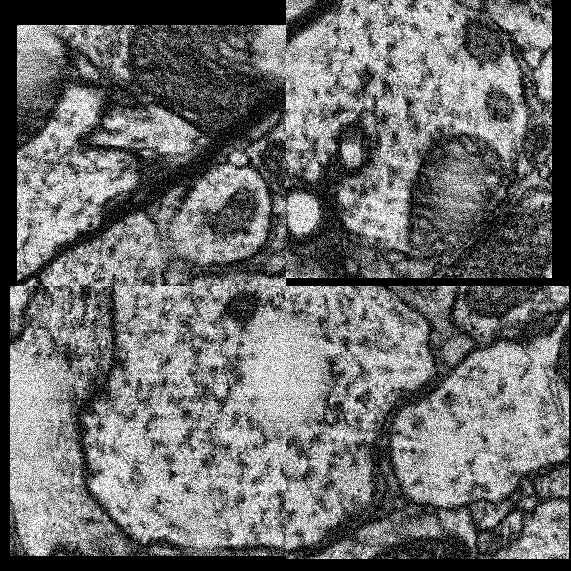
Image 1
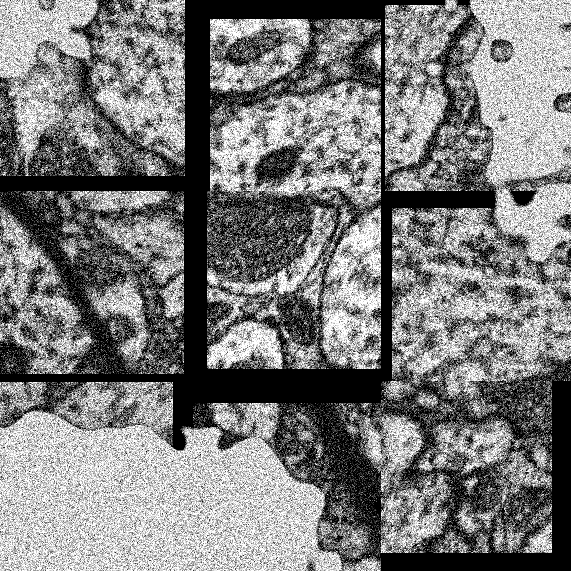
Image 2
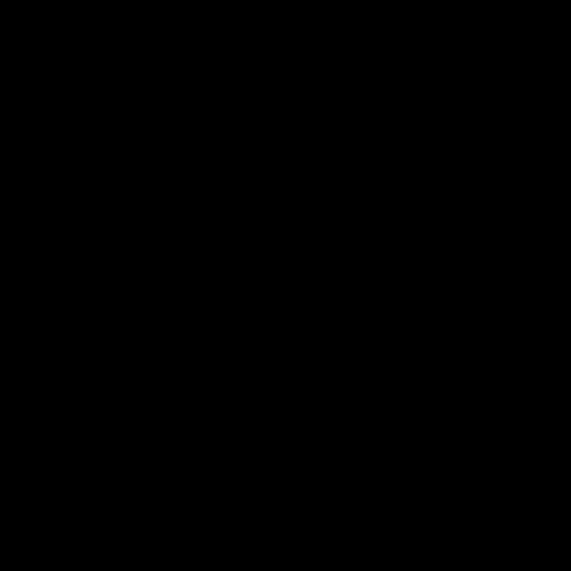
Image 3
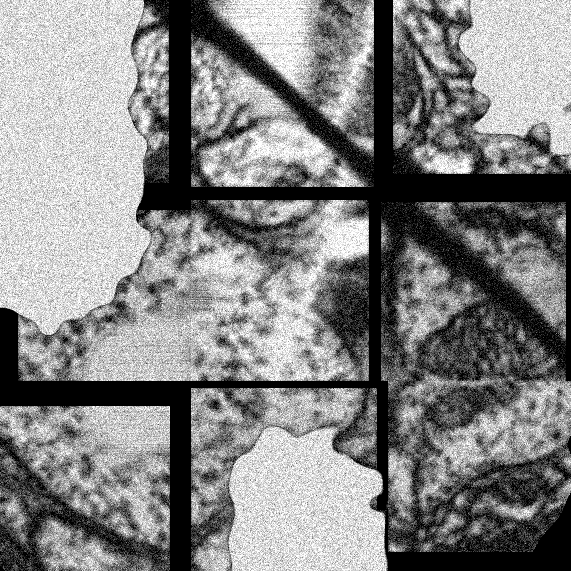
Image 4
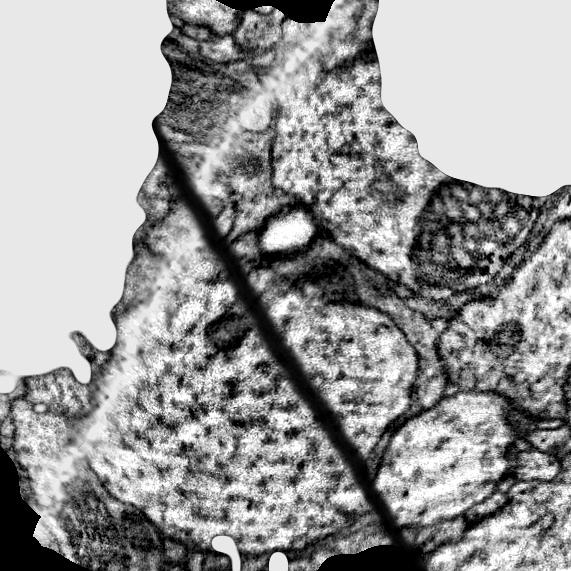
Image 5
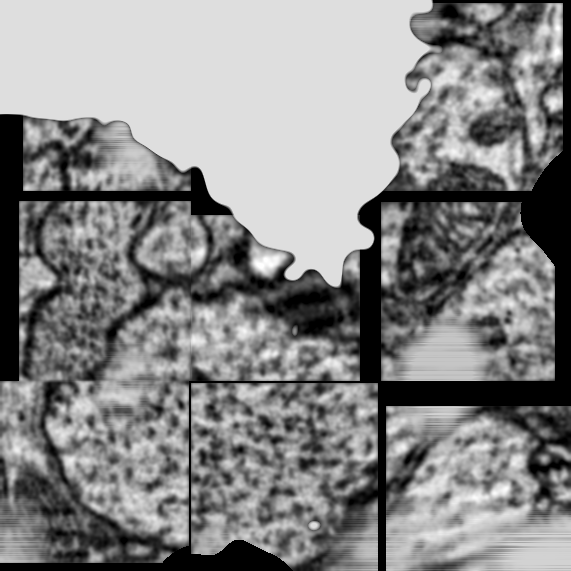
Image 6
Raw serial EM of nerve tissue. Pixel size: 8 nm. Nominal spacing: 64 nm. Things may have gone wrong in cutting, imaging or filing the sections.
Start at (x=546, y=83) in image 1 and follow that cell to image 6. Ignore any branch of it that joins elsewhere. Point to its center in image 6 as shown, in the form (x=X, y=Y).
(x=558, y=99)

